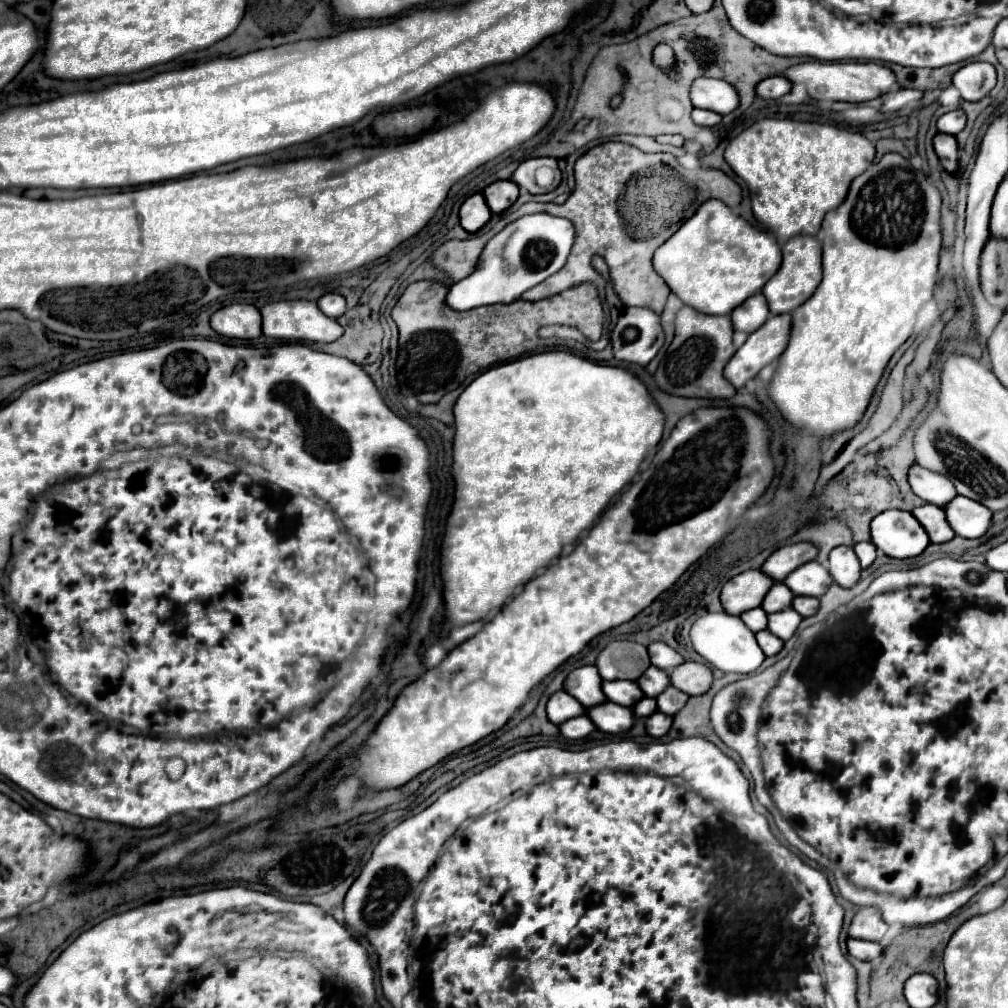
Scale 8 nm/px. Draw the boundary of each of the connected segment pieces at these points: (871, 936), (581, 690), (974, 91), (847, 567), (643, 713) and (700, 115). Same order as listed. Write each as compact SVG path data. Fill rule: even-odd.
M860 908L856 912L856 916L852 918L848 934L852 938L880 942L882 936L886 934L886 930L888 930L888 924L882 920L882 914L878 908Z
M582 666L572 670L564 680L564 690L584 708L592 708L594 704L602 704L602 700L606 700L602 692L602 678L596 666Z
M970 62L952 76L952 84L960 90L964 100L976 102L996 86L996 70L988 62Z
M838 546L830 552L828 572L842 588L852 588L860 578L860 562L850 546Z
M642 698L642 700L638 700L636 704L634 704L634 708L632 708L632 712L634 712L634 716L636 718L648 718L650 714L654 714L656 712L656 700L654 698Z
M694 108L692 120L694 120L696 124L700 124L700 126L716 126L716 124L722 120L722 116L716 114L716 112L712 112L712 110L700 110L700 108Z

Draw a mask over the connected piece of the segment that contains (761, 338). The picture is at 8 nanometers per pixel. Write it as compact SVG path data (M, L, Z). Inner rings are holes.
M778 314L770 316L762 328L752 332L748 340L738 348L732 360L726 364L724 376L734 384L734 388L742 388L748 380L756 378L756 374L776 360L788 346L792 316Z

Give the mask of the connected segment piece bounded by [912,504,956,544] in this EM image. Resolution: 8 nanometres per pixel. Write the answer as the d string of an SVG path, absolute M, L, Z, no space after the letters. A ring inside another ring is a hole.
M924 504L924 506L914 508L912 514L928 532L930 542L940 544L940 542L948 542L956 536L954 530L950 528L950 524L946 524L946 514L942 512L942 508L938 508L934 504Z

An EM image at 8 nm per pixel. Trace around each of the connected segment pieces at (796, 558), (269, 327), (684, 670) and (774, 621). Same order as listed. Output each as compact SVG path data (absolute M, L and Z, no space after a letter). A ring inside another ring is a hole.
M806 542L782 546L760 566L760 570L766 576L770 576L772 580L782 582L800 564L806 564L806 562L814 560L816 554L818 554L818 550L814 548L814 544L806 544Z
M282 300L282 302L270 302L260 308L262 312L262 334L268 338L280 338L280 340L292 340L292 342L334 342L342 336L344 328L324 316L316 302L310 300Z
M684 662L670 674L670 684L678 690L686 692L688 696L698 696L710 690L712 684L712 672L706 664L700 662Z
M786 608L776 614L768 614L768 630L776 634L780 640L790 640L800 622L802 622L802 616L792 608Z

